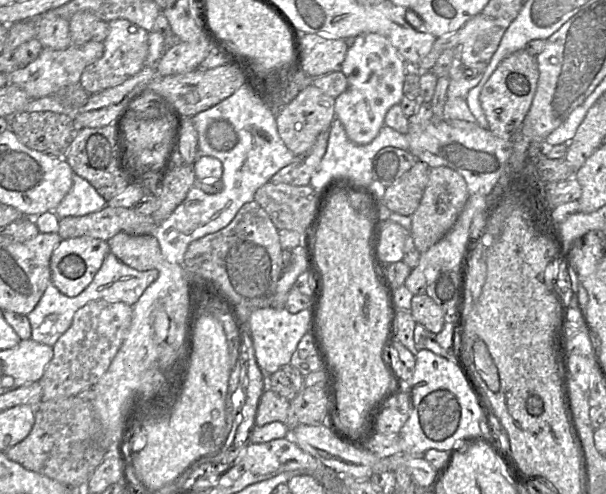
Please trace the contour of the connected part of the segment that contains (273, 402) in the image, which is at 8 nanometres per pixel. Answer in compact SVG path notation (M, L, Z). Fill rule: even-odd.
M266 388L258 405L255 426L262 427L271 422L281 422L289 430L299 425L290 400Z

